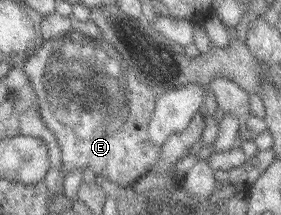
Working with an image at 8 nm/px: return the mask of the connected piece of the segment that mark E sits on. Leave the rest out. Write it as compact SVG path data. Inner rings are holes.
M71 29L51 40L42 40L37 49L30 50L17 64L36 95L43 123L54 133L60 147L64 175L90 167L95 174L110 181L111 186L122 189L147 173L157 161L159 145L153 145L147 135L156 94L135 77L117 51L102 38L96 40Z

